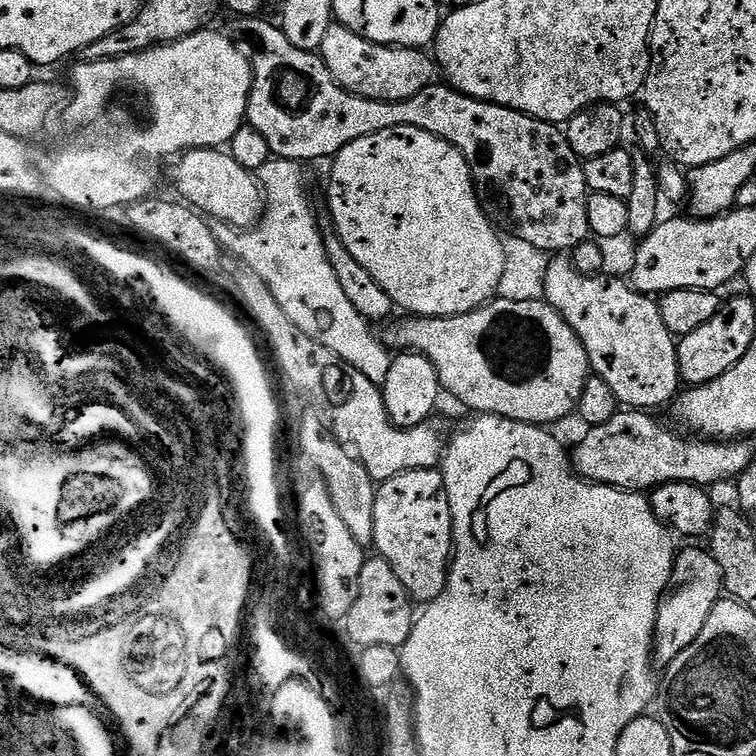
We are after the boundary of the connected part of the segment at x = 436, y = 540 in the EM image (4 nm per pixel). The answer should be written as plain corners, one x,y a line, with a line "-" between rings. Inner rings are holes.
415,468
383,481
376,489
374,502
374,534
372,544
377,548
379,559
390,562
398,582
406,586
413,601
427,606
431,600
438,598
448,585
448,570
454,556
452,542
452,515
450,502
444,489
444,473
436,468

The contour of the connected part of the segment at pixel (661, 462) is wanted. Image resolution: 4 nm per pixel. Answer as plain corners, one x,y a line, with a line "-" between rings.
618,410
610,422
591,426
588,433
571,449
575,475
591,480
593,484
605,484
621,488
624,492
651,493
653,488
670,482
690,482
701,486
713,486
723,480
735,481
750,466
754,452
747,439
731,442
715,442
706,438
679,436
672,428
659,424
655,415
644,410

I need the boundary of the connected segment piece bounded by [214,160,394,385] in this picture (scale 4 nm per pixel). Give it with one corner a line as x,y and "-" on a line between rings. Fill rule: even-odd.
280,160
279,163
270,162
258,169
254,175
262,185
262,195
266,205
263,216
255,226
243,230
233,228
230,224
217,223
214,228
216,239
227,251
229,248
238,259
244,260
245,266
248,267
245,269
251,275
262,278
262,282
266,282
266,286
270,290
270,294
274,294
278,306
282,306
282,310
286,310
286,318
290,318
290,322
294,322
294,326
298,326
298,330
302,330
302,334
314,338
314,342
318,342
322,346
326,346
326,350
338,354
338,358
342,358
342,362
346,362
350,366
354,366
354,370
366,374
366,378
370,378
370,382
383,385
386,374
390,374
390,366
394,359
393,353
384,347
383,339
377,333
376,336
372,333
373,325
369,320
362,314
358,314
358,310
354,310
354,305
347,300
346,293
343,292
338,278
334,275
334,266
330,266
330,258
326,254
324,232
322,227
320,228
319,222
316,221
316,212
312,209
311,198
308,197
308,184
304,181
304,168
303,163
294,160

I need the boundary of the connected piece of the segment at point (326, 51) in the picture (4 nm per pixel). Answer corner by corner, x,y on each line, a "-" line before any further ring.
334,22
322,38
318,55
326,62
330,74
353,96
394,102
405,100
418,90
430,86
437,79
438,65
427,51
418,48
391,48
389,44
375,44
354,34
345,24

